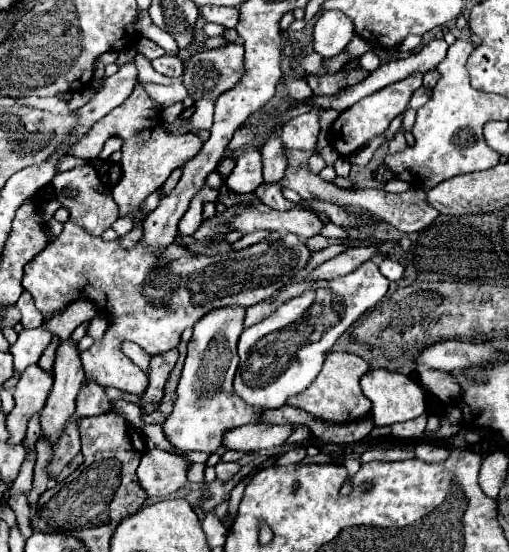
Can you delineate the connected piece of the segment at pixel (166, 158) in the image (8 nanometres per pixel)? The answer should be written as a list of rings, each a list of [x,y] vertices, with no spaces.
[[[136,85],[132,95],[118,105],[116,109],[112,109],[106,117],[102,117],[98,123],[94,123],[94,127],[90,129],[90,133],[86,135],[86,139],[78,141],[78,147],[74,147],[72,155],[82,157],[82,159],[96,159],[106,143],[106,139],[110,139],[112,135],[118,135],[124,139],[124,147],[122,147],[122,181],[118,181],[118,185],[112,189],[114,201],[118,205],[118,217],[126,217],[130,215],[134,225],[142,223],[150,211],[142,211],[142,203],[144,199],[156,191],[158,187],[164,185],[164,181],[168,179],[168,175],[182,167],[184,162],[194,157],[203,145],[202,140],[192,133],[170,135],[162,129],[162,123],[158,119],[158,105],[156,101],[152,101],[146,93],[146,89],[142,85]]]

